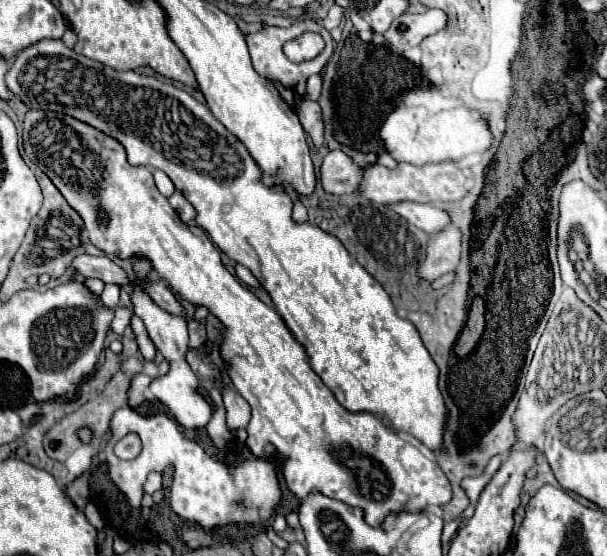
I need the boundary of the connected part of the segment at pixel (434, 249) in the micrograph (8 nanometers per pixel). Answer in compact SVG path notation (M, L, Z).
M446 227L430 235L426 245L426 259L418 267L418 277L432 283L438 277L456 269L460 261L460 231Z

